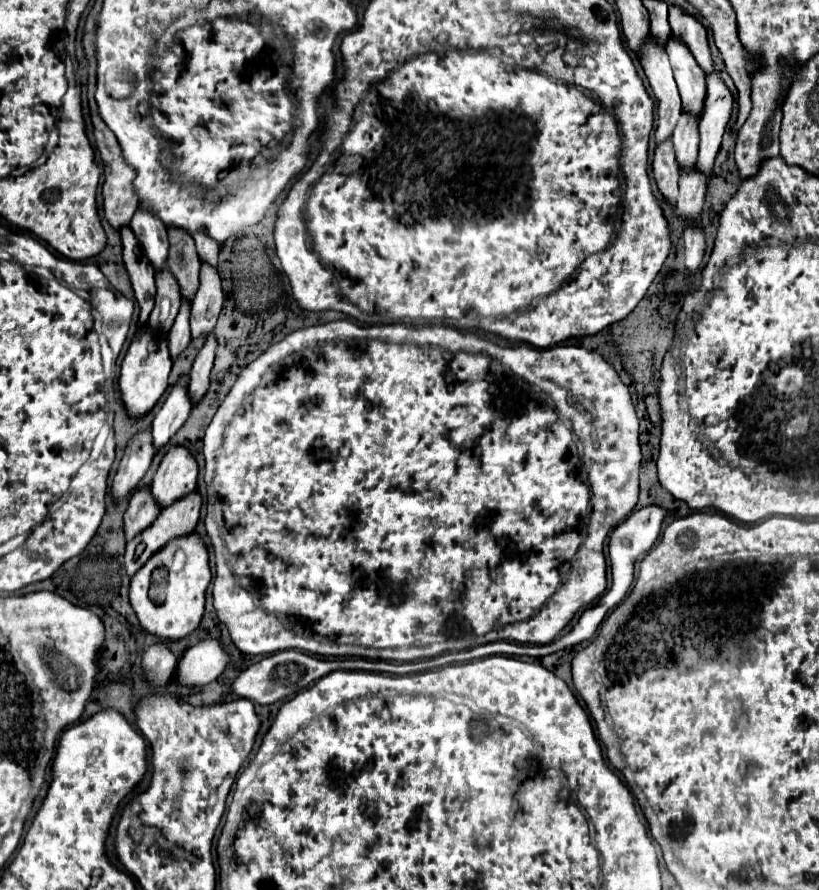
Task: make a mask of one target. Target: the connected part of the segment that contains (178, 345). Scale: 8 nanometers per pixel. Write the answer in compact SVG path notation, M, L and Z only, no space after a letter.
M181 304L179 308L179 314L175 318L175 324L167 336L167 348L169 348L169 354L171 354L171 360L177 360L189 346L191 342L191 334L189 334L189 308L191 304Z

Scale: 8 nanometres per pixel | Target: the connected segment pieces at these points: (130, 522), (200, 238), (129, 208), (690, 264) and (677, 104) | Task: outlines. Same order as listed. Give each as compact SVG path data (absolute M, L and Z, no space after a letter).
M149 488L139 490L131 496L129 500L129 508L125 512L125 540L135 538L135 534L141 534L147 526L151 526L151 522L155 522L159 510L157 504L149 492Z
M199 232L199 234L195 234L195 246L197 246L197 254L199 254L201 264L209 264L209 266L217 268L217 254L219 254L217 244L209 236Z
M91 110L91 122L93 122L95 146L97 146L97 150L101 154L101 160L103 160L103 176L105 176L105 182L103 182L103 188L101 188L101 196L103 196L105 218L107 218L107 222L115 230L121 230L123 226L129 226L129 222L131 222L131 218L133 218L133 214L137 210L137 200L135 200L135 192L133 192L135 172L125 164L115 134L111 134L111 130L107 130L105 122L99 118L99 114L95 110Z
M701 226L695 230L693 228L685 230L683 240L685 240L685 244L683 244L685 246L685 272L695 274L701 266L703 252L705 252L705 236L703 236Z
M647 38L641 66L649 78L649 84L655 92L657 100L659 100L655 142L661 144L667 138L671 138L671 134L677 126L677 120L681 116L681 98L677 92L677 84L675 84L675 78L671 72L667 52L661 50L657 44L653 44L651 38Z

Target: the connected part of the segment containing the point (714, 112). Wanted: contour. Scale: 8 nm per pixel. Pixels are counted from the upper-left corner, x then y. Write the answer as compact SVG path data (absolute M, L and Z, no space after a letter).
M719 74L707 76L707 100L705 110L699 120L699 160L697 168L707 176L707 180L713 174L713 162L721 144L721 136L725 132L725 126L729 122L733 108L733 96L719 78Z

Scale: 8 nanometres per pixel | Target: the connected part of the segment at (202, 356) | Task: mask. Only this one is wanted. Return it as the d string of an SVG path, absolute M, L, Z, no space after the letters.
M209 336L205 340L205 346L199 352L199 356L189 372L189 392L187 394L189 394L189 400L193 406L197 406L203 400L203 396L207 394L207 388L211 382L209 374L211 374L211 366L213 366L213 358L215 358L215 344L217 342L213 336Z

